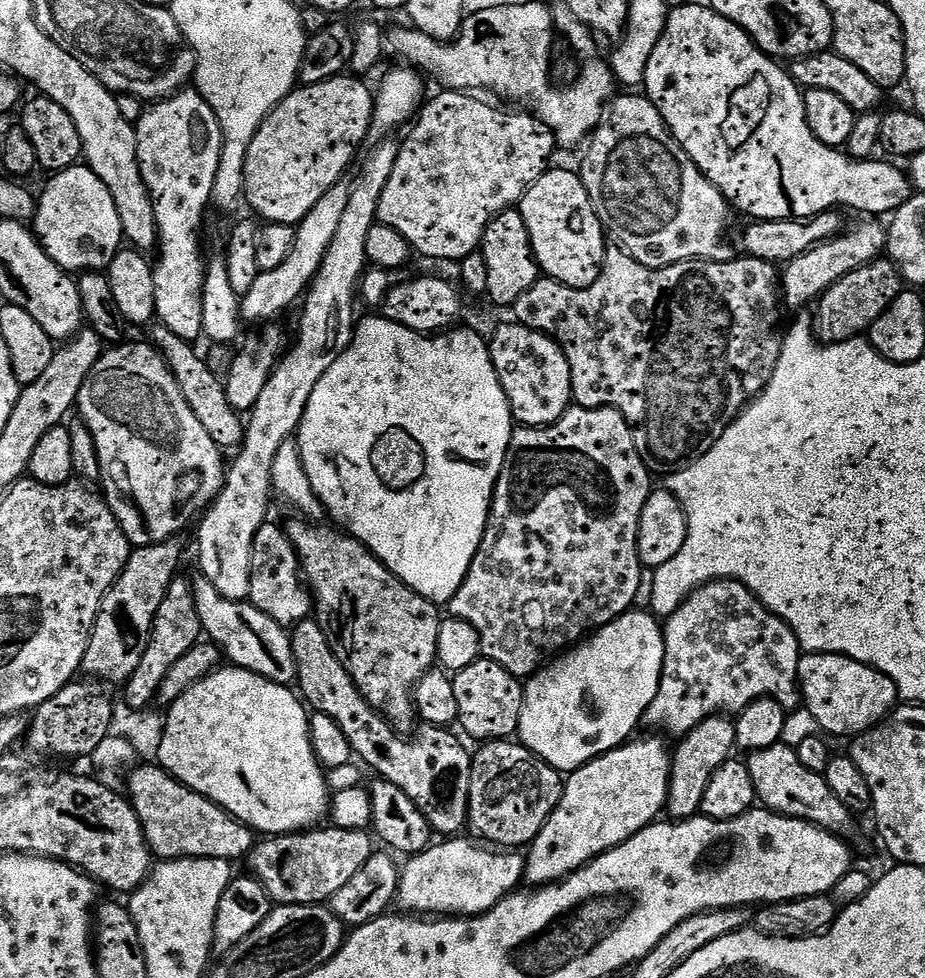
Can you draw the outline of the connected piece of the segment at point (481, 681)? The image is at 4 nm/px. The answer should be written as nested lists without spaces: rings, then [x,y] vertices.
[[[481,658],[466,670],[452,676],[454,695],[458,702],[459,727],[464,727],[465,737],[473,736],[476,742],[508,740],[520,731],[520,715],[524,701],[524,684],[521,677],[510,674],[498,662]]]

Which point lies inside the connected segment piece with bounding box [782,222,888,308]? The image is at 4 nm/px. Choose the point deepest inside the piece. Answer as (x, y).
(806, 278)

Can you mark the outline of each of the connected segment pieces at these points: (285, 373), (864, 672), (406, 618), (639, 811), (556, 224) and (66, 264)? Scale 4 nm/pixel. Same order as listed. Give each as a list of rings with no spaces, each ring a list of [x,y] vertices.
[[[388,138],[368,156],[368,161],[360,168],[360,177],[350,184],[350,202],[346,202],[346,211],[338,221],[338,231],[334,234],[334,242],[330,242],[330,250],[326,250],[326,258],[322,258],[322,266],[303,297],[304,313],[300,316],[300,333],[295,333],[294,343],[280,357],[280,363],[272,372],[270,382],[262,386],[262,395],[254,402],[250,415],[246,420],[244,440],[235,453],[236,461],[227,465],[227,476],[224,488],[210,508],[204,512],[200,521],[200,529],[196,532],[196,544],[200,547],[199,575],[209,580],[218,590],[218,594],[227,600],[248,600],[250,594],[250,578],[252,577],[252,547],[258,530],[269,519],[268,499],[273,499],[272,471],[274,458],[282,446],[289,443],[297,435],[300,419],[304,416],[306,406],[310,402],[310,394],[314,394],[314,386],[318,386],[322,374],[338,362],[338,358],[350,346],[354,329],[358,323],[356,304],[358,305],[358,289],[364,273],[369,267],[366,258],[366,238],[370,230],[377,224],[378,202],[382,198],[382,190],[386,190],[386,182],[390,182],[390,174],[394,170],[394,162],[400,153],[400,144]]]
[[[825,652],[801,655],[798,662],[798,691],[803,707],[818,718],[818,726],[829,737],[855,738],[861,732],[869,732],[877,724],[885,723],[898,704],[896,687],[890,678],[886,678],[886,674],[862,662],[854,662],[854,658]]]
[[[303,518],[295,519],[296,520],[290,521],[289,524],[286,524],[286,533],[300,559],[300,570],[314,601],[314,619],[316,623],[320,625],[322,634],[326,634],[326,642],[330,642],[330,650],[334,650],[338,662],[342,662],[342,666],[346,666],[350,678],[354,678],[358,690],[366,698],[368,705],[376,709],[381,716],[394,722],[397,729],[404,730],[404,727],[408,724],[408,719],[414,716],[414,693],[416,684],[437,663],[436,651],[438,650],[438,630],[440,629],[440,621],[442,619],[441,609],[437,607],[437,605],[431,604],[426,598],[422,598],[422,594],[418,594],[414,590],[407,588],[379,558],[369,552],[366,545],[359,544],[353,536],[349,536],[343,531],[337,530],[335,527],[332,527],[333,529],[320,528],[324,526],[317,526],[315,523]]]
[[[633,739],[631,742],[625,742],[620,747],[604,753],[597,760],[577,768],[565,779],[564,793],[558,806],[554,806],[550,818],[527,849],[524,880],[532,883],[529,885],[547,886],[566,879],[585,864],[589,864],[591,860],[598,859],[603,852],[608,852],[611,848],[616,848],[632,836],[636,836],[659,817],[656,816],[659,812],[665,811],[673,753],[663,744],[665,743],[663,739],[652,739],[656,740]]]
[[[555,168],[545,172],[542,178],[538,178],[538,182],[534,182],[534,186],[528,188],[528,193],[519,202],[518,211],[526,222],[526,230],[530,230],[530,242],[541,273],[571,288],[589,288],[600,276],[600,268],[604,265],[606,229],[601,224],[579,175],[575,171],[563,172],[562,169]]]
[[[83,163],[73,164],[64,172],[55,173],[51,177],[48,189],[39,193],[36,202],[34,217],[34,235],[46,254],[69,274],[83,274],[86,272],[104,272],[110,262],[120,251],[125,243],[122,222],[118,222],[118,210],[114,207],[114,198],[110,198],[110,190],[94,174],[94,170]]]

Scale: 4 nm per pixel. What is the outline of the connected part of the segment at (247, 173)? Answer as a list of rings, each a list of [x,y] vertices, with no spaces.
[[[341,74],[326,82],[297,87],[264,119],[250,142],[244,163],[244,200],[261,221],[295,226],[314,210],[314,202],[318,202],[330,186],[345,179],[344,171],[351,166],[360,143],[369,139],[372,126],[374,92],[360,80],[363,79]]]

